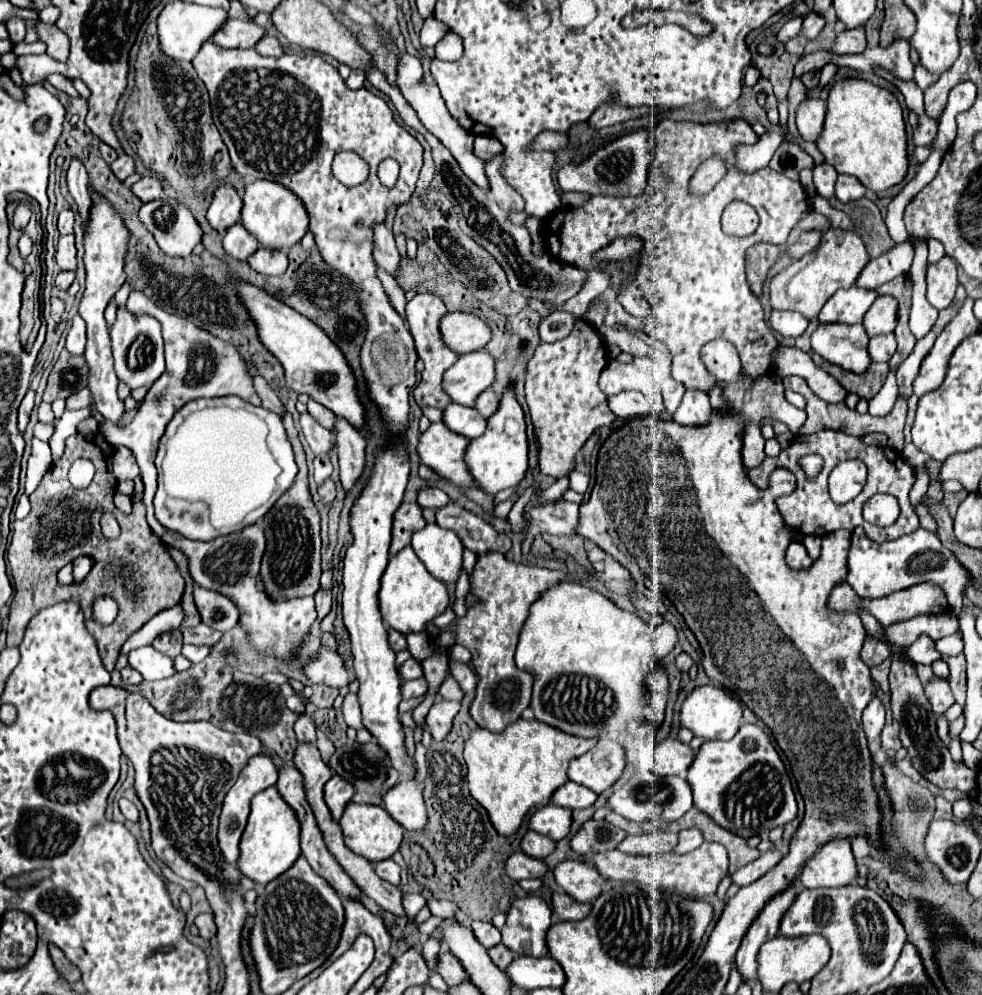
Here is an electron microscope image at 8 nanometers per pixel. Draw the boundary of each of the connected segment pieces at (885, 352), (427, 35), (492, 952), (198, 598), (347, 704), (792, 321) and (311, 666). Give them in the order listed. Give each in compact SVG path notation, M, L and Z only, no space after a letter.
M889 333L889 335L877 335L869 341L869 355L873 361L889 361L895 353L895 335Z
M435 17L425 19L425 23L421 27L421 33L419 33L421 35L421 45L437 45L439 39L443 39L447 31L449 29L441 21L437 21Z
M499 943L499 945L495 945L495 947L489 949L489 957L491 957L491 961L493 961L501 971L505 971L507 965L515 959L515 953L511 953L503 943Z
M195 587L193 595L205 625L225 633L239 621L239 609L229 597L223 597L221 593L203 587Z
M349 693L343 701L343 717L345 717L345 723L353 729L361 729L363 727L363 719L361 719L361 709L359 709L359 701L357 701L357 695Z
M773 311L771 327L783 337L801 337L809 325L809 319L795 311Z
M323 645L319 647L317 657L309 659L301 669L311 683L319 683L319 685L341 689L353 681L353 675L345 669L341 655Z

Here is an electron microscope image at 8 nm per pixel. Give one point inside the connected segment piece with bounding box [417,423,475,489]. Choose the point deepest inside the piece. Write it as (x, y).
(440, 449)

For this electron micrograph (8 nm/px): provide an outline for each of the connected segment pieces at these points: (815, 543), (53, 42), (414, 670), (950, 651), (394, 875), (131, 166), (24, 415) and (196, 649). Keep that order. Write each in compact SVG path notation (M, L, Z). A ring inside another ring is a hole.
M805 535L805 537L803 537L803 545L807 547L807 551L809 551L809 555L811 555L813 559L819 557L819 553L821 553L821 537Z
M37 23L39 25L39 39L47 43L47 55L53 59L63 61L63 55L69 55L69 37L59 31L55 25L47 25L47 23Z
M409 657L403 665L401 665L401 677L405 679L405 681L409 681L409 679L419 679L419 677L423 677L423 667L421 667L421 663L417 661L417 659L413 659L413 657Z
M959 633L943 637L935 645L937 645L937 651L941 651L941 655L947 655L947 657L963 653L963 637Z
M383 859L383 861L375 863L375 873L393 885L399 885L399 881L401 881L401 867L393 859Z
M123 153L123 155L117 157L117 161L111 163L111 169L113 169L113 173L117 175L119 181L125 181L129 175L135 173L135 159L131 155Z
M29 389L27 395L25 395L25 399L19 405L19 431L21 433L25 431L25 427L29 423L29 415L31 415L31 409L33 409L33 399L35 399L35 391Z
M183 645L183 655L191 663L199 663L211 655L211 647L207 647L207 645Z

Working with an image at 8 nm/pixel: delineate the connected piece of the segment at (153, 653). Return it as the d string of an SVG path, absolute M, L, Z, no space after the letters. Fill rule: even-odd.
M139 647L133 649L129 653L129 665L133 669L137 669L143 679L147 681L155 681L155 679L165 679L175 675L175 667L173 667L173 659L163 655L161 651L153 649L153 647Z

